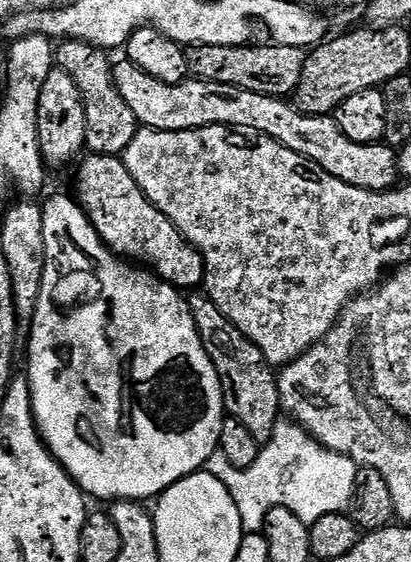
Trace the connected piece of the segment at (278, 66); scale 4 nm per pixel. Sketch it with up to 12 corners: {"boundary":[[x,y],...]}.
{"boundary":[[194,45],[196,80],[278,99],[296,94],[306,50]]}

